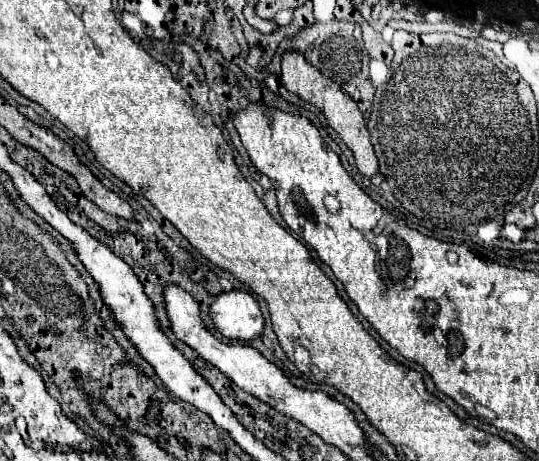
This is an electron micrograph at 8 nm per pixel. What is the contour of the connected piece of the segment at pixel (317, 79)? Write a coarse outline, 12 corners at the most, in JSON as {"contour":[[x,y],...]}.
{"contour":[[299,52],[283,56],[281,84],[317,106],[353,152],[363,176],[377,174],[355,100]]}

